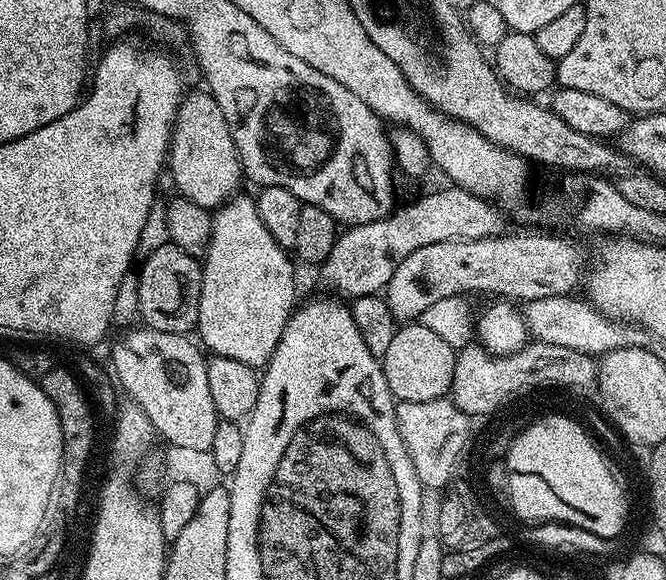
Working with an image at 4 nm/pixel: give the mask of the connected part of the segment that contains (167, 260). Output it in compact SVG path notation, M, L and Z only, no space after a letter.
M168 243L166 246L158 246L149 256L143 257L141 264L144 265L138 269L139 319L154 330L191 333L198 322L201 261Z

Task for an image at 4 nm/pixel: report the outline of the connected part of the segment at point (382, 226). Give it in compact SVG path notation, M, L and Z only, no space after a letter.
M447 187L440 188L405 208L397 207L386 220L345 227L336 237L334 250L330 250L330 254L318 268L325 286L332 291L329 293L349 301L383 293L390 278L394 278L394 270L398 270L398 262L414 254L414 250L431 246L434 242L486 238L501 235L505 231L504 216L495 203L476 196L465 188Z

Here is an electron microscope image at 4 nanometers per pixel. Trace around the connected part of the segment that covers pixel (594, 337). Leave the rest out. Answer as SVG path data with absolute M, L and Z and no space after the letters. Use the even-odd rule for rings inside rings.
M570 294L529 300L523 307L522 315L529 335L535 341L591 356L601 356L614 349L641 347L646 340L646 334L639 325L612 320L602 315L589 301Z

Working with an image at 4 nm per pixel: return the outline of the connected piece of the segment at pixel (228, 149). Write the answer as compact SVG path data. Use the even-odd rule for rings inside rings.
M207 90L189 91L180 102L176 122L172 126L172 142L168 149L167 171L172 171L176 192L198 206L215 210L241 191L240 155L234 146L226 114Z

